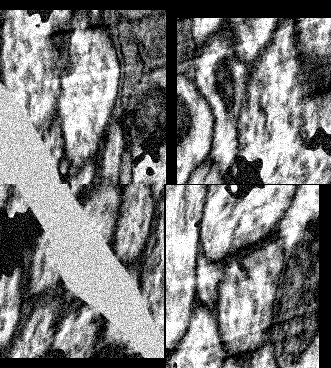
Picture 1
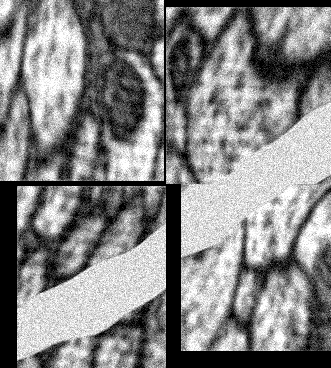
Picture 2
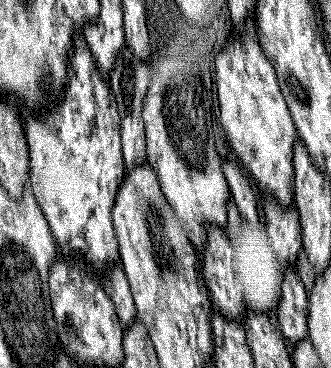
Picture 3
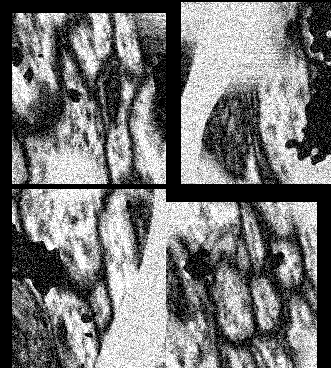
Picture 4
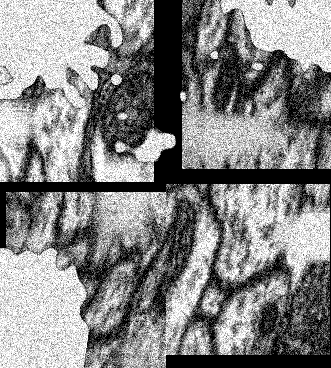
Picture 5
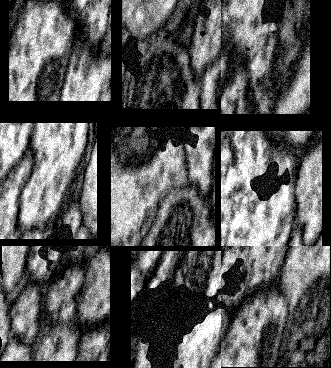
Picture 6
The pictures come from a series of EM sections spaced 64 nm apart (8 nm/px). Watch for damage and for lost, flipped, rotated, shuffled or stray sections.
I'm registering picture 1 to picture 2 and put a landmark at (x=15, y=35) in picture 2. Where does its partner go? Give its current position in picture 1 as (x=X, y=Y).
(x=53, y=87)

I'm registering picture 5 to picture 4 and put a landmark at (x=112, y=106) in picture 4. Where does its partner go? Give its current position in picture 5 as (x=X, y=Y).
(x=219, y=93)

